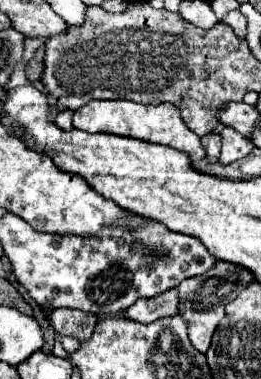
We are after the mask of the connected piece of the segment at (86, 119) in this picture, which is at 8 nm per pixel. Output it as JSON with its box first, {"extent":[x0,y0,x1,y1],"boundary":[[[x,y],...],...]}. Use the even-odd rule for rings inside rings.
{"extent":[73,101,205,161],"boundary":[[[93,101],[79,107],[73,113],[73,129],[81,129],[87,133],[113,133],[121,137],[133,137],[149,143],[159,143],[183,151],[189,155],[189,161],[201,161],[205,157],[205,149],[201,147],[199,137],[181,123],[181,115],[177,107],[171,103],[161,103],[153,107],[145,107],[129,101]]]}

